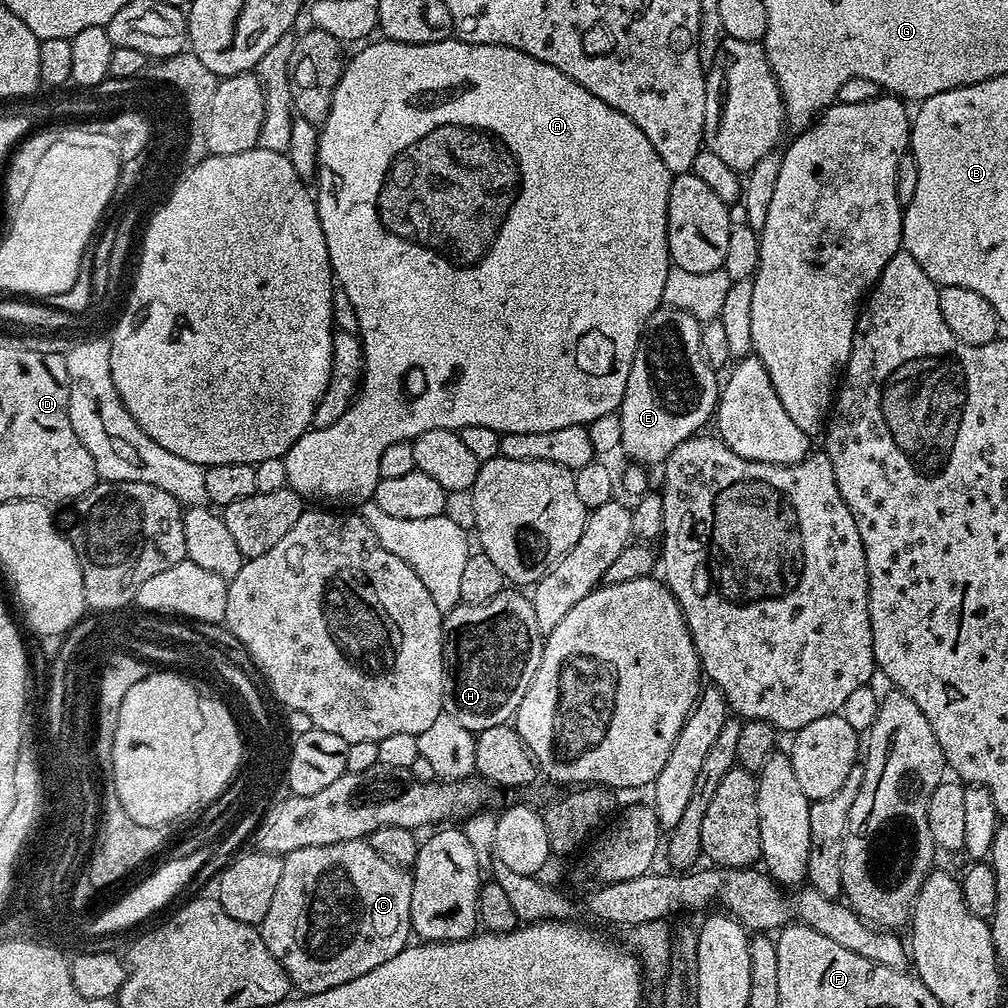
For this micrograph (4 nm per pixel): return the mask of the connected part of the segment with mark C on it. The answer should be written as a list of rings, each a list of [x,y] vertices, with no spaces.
[[[367,839],[350,842],[334,842],[330,846],[306,846],[302,850],[294,850],[283,857],[282,878],[278,881],[278,890],[274,890],[274,899],[270,901],[270,910],[266,910],[266,918],[260,925],[260,937],[266,942],[266,950],[288,971],[293,989],[297,993],[313,996],[326,990],[334,990],[334,986],[342,986],[342,982],[354,982],[354,978],[362,978],[362,974],[370,974],[374,966],[382,966],[382,962],[390,962],[403,948],[409,947],[412,919],[410,918],[410,894],[412,893],[411,875],[401,865],[386,862],[374,850],[370,850]]]

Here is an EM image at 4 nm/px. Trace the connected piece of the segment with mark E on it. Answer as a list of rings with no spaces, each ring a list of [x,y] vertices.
[[[661,306],[648,319],[640,344],[630,366],[630,378],[626,378],[626,394],[622,398],[618,415],[622,422],[620,452],[628,455],[633,465],[663,465],[664,459],[691,436],[697,435],[704,423],[713,419],[716,403],[720,401],[722,380],[713,368],[708,355],[702,350],[701,321],[677,308]]]

